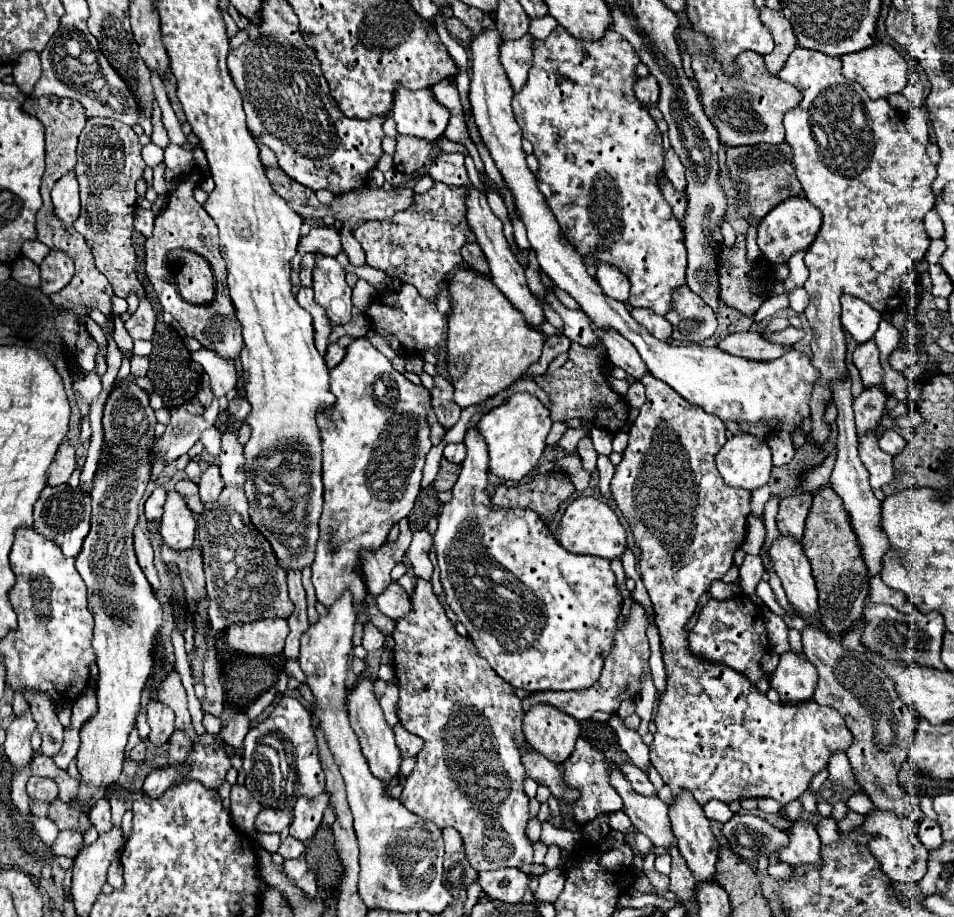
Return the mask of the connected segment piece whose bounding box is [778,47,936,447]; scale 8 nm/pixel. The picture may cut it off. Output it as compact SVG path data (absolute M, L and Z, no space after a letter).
M796 47L788 57L784 69L778 73L780 79L792 83L802 91L802 101L796 109L788 111L784 117L786 127L786 143L794 151L794 171L798 181L802 183L802 191L806 199L820 209L822 213L822 229L816 241L806 251L806 267L808 279L804 289L810 295L810 305L804 315L814 331L812 337L812 365L820 371L820 379L816 379L816 387L812 391L810 407L812 407L812 431L808 441L816 447L822 447L828 441L830 425L824 421L826 407L832 401L832 391L828 391L828 383L832 379L840 379L840 375L848 375L844 355L846 341L840 323L840 297L844 293L856 295L870 303L880 313L892 313L902 309L906 295L914 283L914 267L930 245L930 237L924 229L924 215L934 207L932 181L936 179L936 167L926 155L926 147L920 145L906 123L900 123L896 109L890 107L886 99L868 99L866 91L848 81L842 75L842 63L838 57L828 57L818 51Z

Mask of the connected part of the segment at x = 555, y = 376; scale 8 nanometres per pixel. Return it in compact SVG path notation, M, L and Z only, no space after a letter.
M578 343L570 345L570 357L568 361L552 371L552 375L546 381L546 375L536 377L536 385L542 387L550 401L552 401L552 421L564 421L564 419L586 419L592 421L596 427L606 429L608 433L618 433L622 429L622 425L628 419L628 405L624 401L624 397L620 397L618 393L614 393L610 389L610 385L606 383L606 377L602 373L602 361L604 361L604 349L596 347L596 349L588 349L582 347Z

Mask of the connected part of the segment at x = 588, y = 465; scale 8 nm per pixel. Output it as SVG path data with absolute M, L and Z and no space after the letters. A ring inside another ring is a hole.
M582 437L578 441L578 455L582 459L584 469L588 469L588 471L594 471L596 469L596 457L598 457L598 453L592 447L592 439L590 437Z

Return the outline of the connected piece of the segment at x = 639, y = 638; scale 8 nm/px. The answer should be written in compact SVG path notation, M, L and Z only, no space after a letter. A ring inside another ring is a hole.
M634 601L632 603L632 613L624 621L624 627L620 631L616 631L616 645L612 647L612 651L604 659L606 663L604 663L602 675L600 675L600 679L592 687L580 689L580 691L540 691L540 693L528 693L528 697L522 699L522 711L526 713L536 703L548 703L548 705L564 711L566 715L574 717L576 721L590 719L594 711L616 713L624 699L634 699L638 695L638 691L640 691L640 675L642 675L644 667L648 665L648 657L650 657L646 627L648 627L646 611L642 609L642 605L638 605Z

